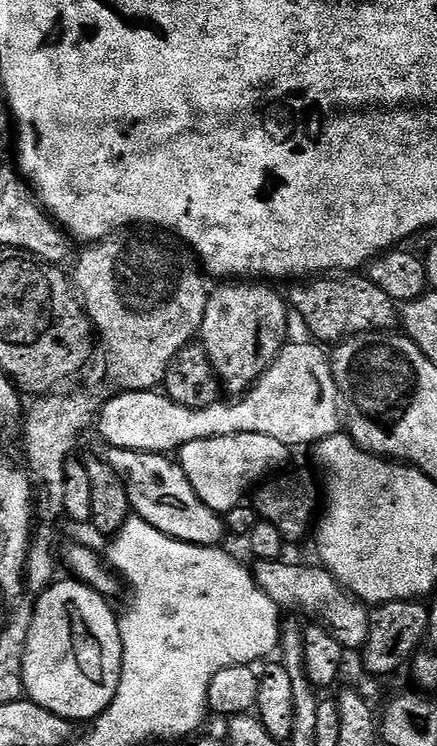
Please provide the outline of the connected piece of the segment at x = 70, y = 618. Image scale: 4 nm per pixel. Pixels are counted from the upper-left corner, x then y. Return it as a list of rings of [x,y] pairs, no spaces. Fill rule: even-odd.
[[[75,578],[57,579],[50,585],[45,592],[39,593],[38,599],[35,601],[32,609],[32,625],[30,626],[30,634],[26,642],[26,650],[24,651],[24,691],[27,699],[33,700],[38,706],[42,706],[46,710],[50,710],[50,714],[58,714],[62,718],[73,722],[91,722],[97,716],[101,716],[112,704],[114,694],[118,690],[118,682],[120,681],[120,671],[122,670],[122,638],[120,637],[120,622],[117,613],[112,613],[112,608],[105,597],[99,596],[90,586],[81,584]]]

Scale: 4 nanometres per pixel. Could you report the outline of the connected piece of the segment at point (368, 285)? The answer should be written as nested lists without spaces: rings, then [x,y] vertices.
[[[324,274],[319,278],[308,278],[296,285],[288,293],[291,309],[298,312],[302,323],[308,327],[313,341],[324,346],[335,346],[341,340],[349,340],[363,332],[387,332],[395,329],[398,324],[398,305],[383,290],[378,290],[374,282],[364,274]]]

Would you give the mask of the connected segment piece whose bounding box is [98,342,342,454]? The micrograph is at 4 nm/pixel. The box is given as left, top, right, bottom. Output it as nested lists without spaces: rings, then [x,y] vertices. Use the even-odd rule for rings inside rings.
[[[289,342],[278,358],[242,398],[205,408],[178,406],[163,391],[112,394],[99,409],[100,436],[105,445],[135,452],[172,454],[190,442],[238,434],[266,434],[289,446],[315,446],[342,428],[342,401],[334,382],[329,353],[319,343]]]

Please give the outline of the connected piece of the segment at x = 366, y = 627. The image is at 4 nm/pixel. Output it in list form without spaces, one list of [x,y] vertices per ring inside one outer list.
[[[279,559],[256,560],[254,564],[257,586],[276,603],[276,607],[281,610],[289,608],[292,612],[301,612],[302,615],[309,616],[307,618],[309,621],[325,625],[332,637],[346,650],[363,649],[366,634],[370,630],[369,605],[343,588],[323,566],[311,568],[308,564],[284,563],[283,559]]]

